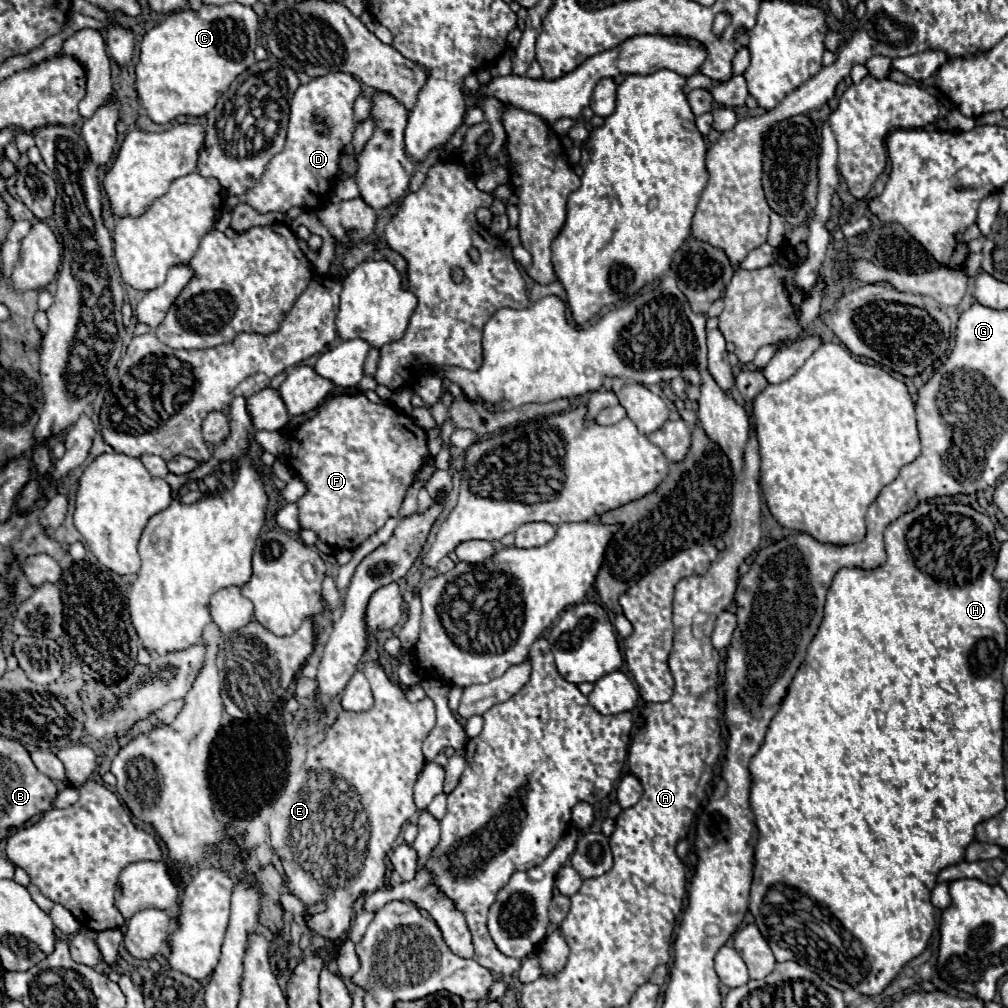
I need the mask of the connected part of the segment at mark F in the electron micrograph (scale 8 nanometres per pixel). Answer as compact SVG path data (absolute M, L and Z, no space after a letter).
M362 392L334 396L314 418L294 430L288 444L288 464L294 470L294 476L308 488L308 492L296 502L300 528L312 530L320 542L334 550L356 550L368 536L380 530L390 516L396 516L418 470L430 460L426 432L404 412L394 406L372 404Z

